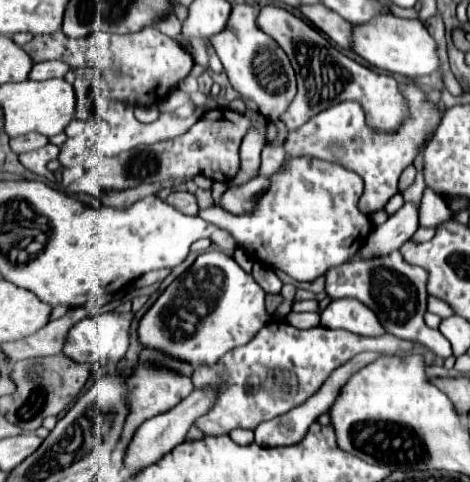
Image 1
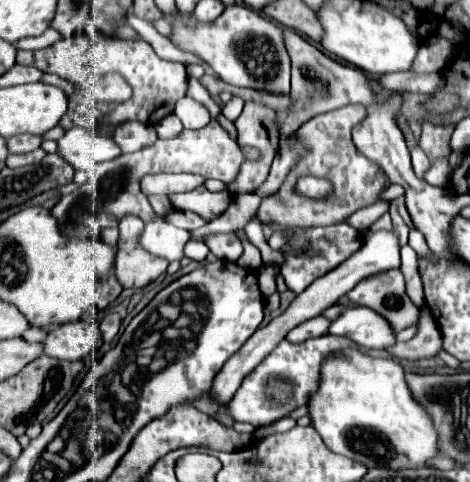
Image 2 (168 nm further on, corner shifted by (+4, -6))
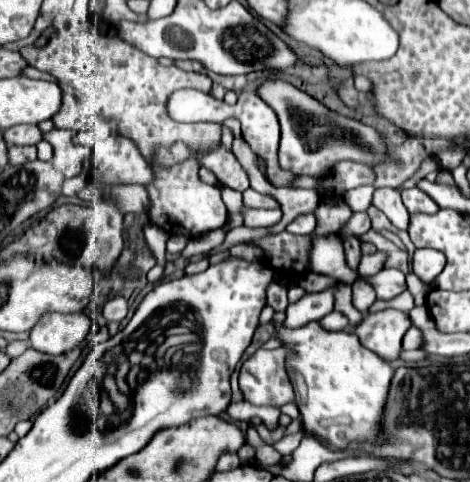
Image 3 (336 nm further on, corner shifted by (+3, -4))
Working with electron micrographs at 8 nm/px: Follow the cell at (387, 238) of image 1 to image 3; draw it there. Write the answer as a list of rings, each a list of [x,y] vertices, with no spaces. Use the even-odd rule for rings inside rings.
[[[332,288],[318,292],[318,294],[306,294],[302,300],[298,300],[296,304],[290,304],[286,308],[284,324],[288,328],[300,328],[312,320],[322,320],[332,310],[334,310]]]

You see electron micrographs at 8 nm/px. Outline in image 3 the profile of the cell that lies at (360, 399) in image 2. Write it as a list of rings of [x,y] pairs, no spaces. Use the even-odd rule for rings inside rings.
[[[275,312],[272,336],[290,350],[286,358],[288,376],[308,432],[318,434],[336,448],[346,448],[350,442],[382,442],[378,426],[394,374],[390,362],[384,362],[378,354],[364,348],[350,330],[330,332],[324,330],[320,322],[286,330],[284,312]]]

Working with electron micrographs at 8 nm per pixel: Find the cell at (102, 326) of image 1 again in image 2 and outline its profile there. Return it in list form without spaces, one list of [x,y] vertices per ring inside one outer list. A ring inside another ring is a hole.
[[[69,322],[51,330],[45,338],[45,354],[57,360],[85,360],[103,344],[97,322]]]

